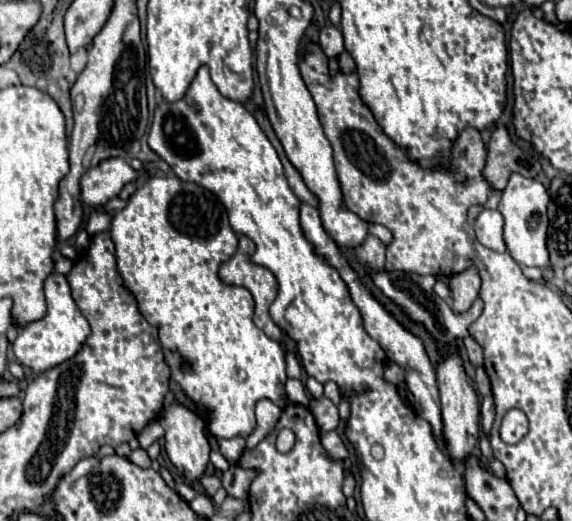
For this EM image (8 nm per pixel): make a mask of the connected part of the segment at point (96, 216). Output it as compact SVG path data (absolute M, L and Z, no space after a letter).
M93 209L93 211L89 213L89 219L87 219L85 229L87 229L89 235L95 235L95 233L99 233L99 231L107 231L109 225L111 225L111 219L113 219L113 213L105 213L105 211Z

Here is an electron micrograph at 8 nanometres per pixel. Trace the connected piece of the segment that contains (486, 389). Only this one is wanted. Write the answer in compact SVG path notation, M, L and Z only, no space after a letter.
M477 367L477 371L475 371L475 387L477 387L477 391L479 391L483 397L485 397L485 395L491 395L489 377L487 377L487 373L485 373L483 367Z

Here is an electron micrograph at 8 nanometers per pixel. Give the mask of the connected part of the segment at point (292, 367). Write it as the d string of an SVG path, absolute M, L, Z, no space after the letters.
M287 351L287 375L289 377L301 377L301 365L299 365L299 359L295 353Z

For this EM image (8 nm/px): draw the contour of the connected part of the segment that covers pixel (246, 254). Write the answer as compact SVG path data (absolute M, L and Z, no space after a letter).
M241 235L237 253L219 267L219 277L223 283L241 285L241 287L249 289L255 299L255 307L257 307L255 317L253 317L255 325L259 329L263 329L271 339L283 341L285 331L269 315L269 307L271 307L271 303L275 299L275 291L277 291L277 281L275 281L275 275L267 267L251 263L253 251L255 251L253 241L245 235Z

